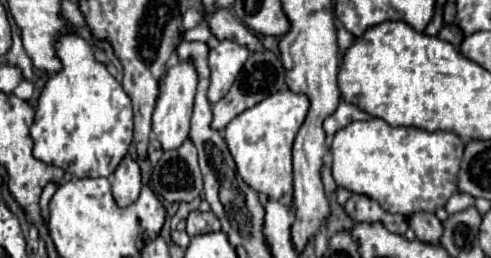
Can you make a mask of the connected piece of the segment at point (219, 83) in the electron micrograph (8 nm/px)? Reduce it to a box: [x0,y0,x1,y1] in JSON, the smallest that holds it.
[207,40,249,104]

